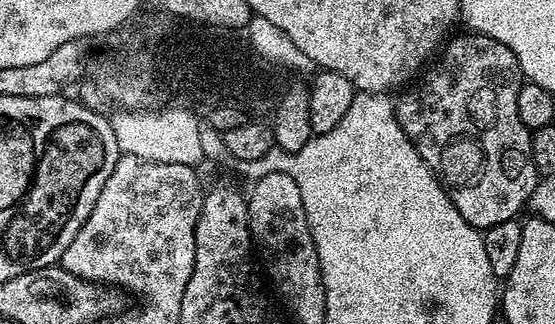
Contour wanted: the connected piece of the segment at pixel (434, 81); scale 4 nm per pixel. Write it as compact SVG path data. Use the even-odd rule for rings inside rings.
M452 34L442 44L434 62L422 72L418 82L411 85L416 87L408 86L402 92L404 95L394 100L395 116L405 137L409 137L425 165L439 178L443 192L453 201L457 213L461 213L469 225L486 229L516 218L518 211L528 206L537 182L531 156L532 132L521 125L521 117L517 117L521 72L515 54L501 45L501 41L493 41L493 37L459 34Z

